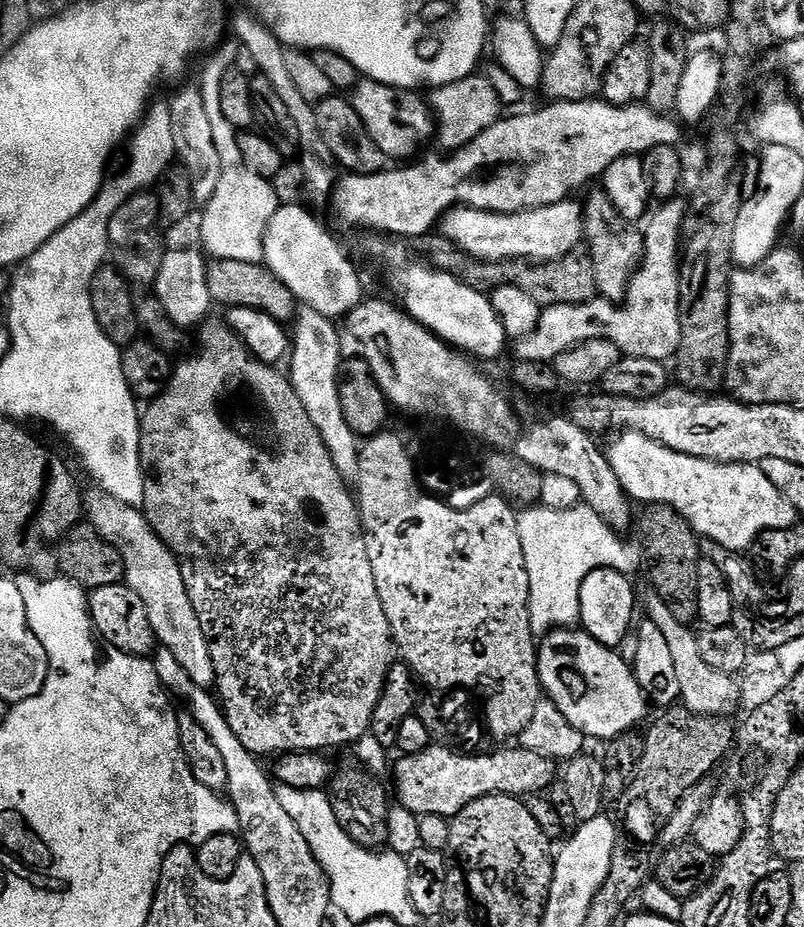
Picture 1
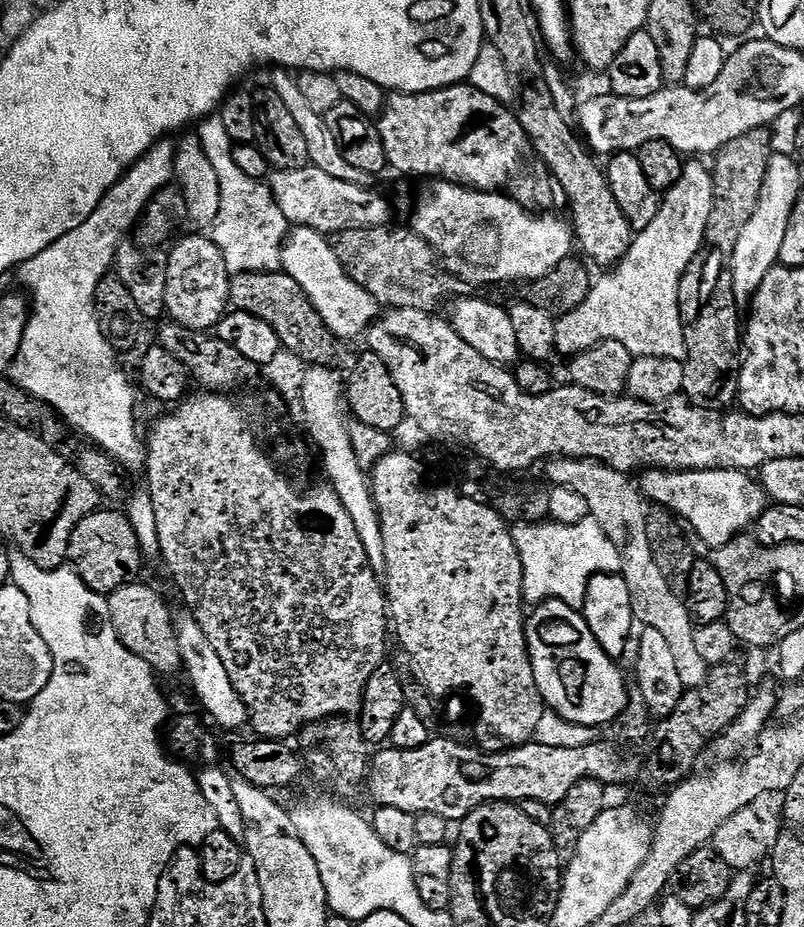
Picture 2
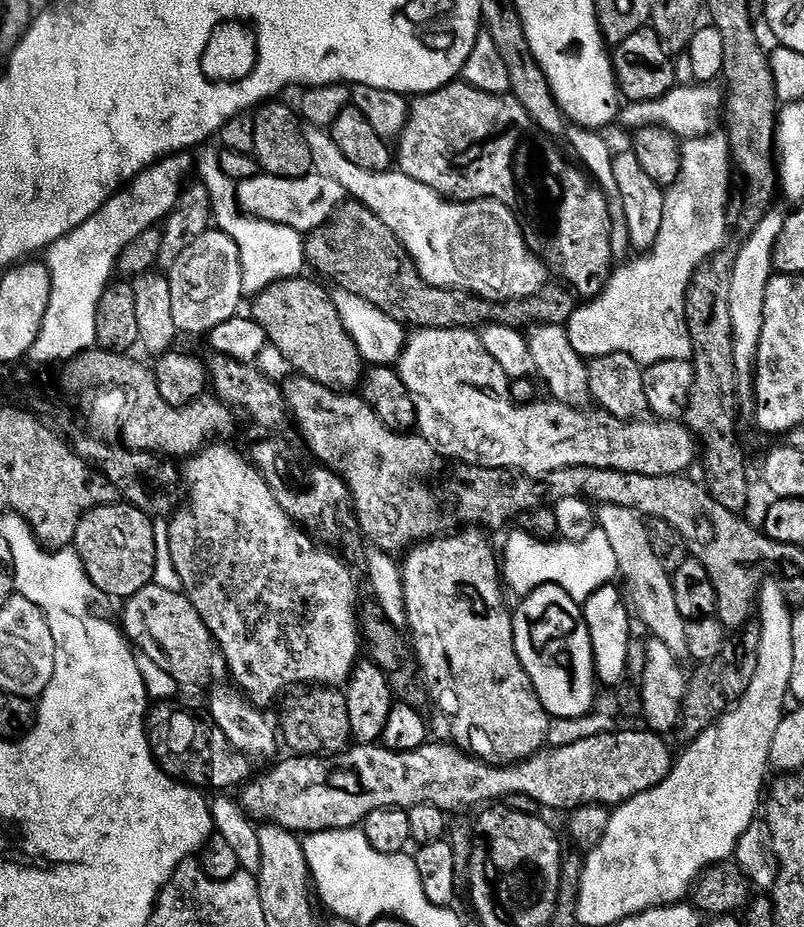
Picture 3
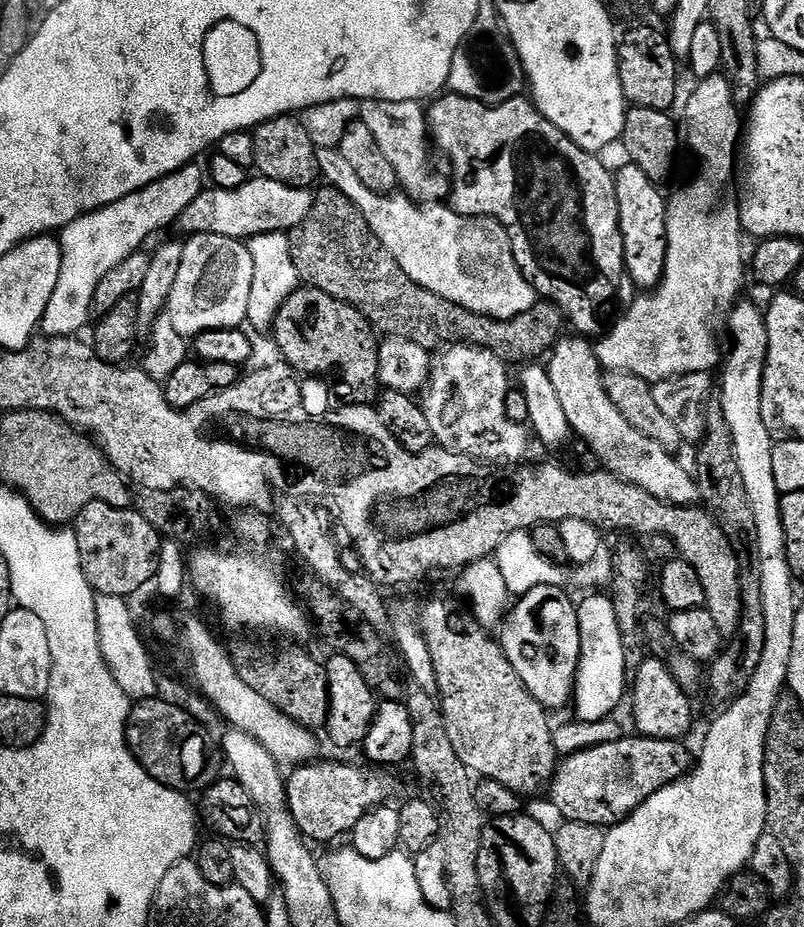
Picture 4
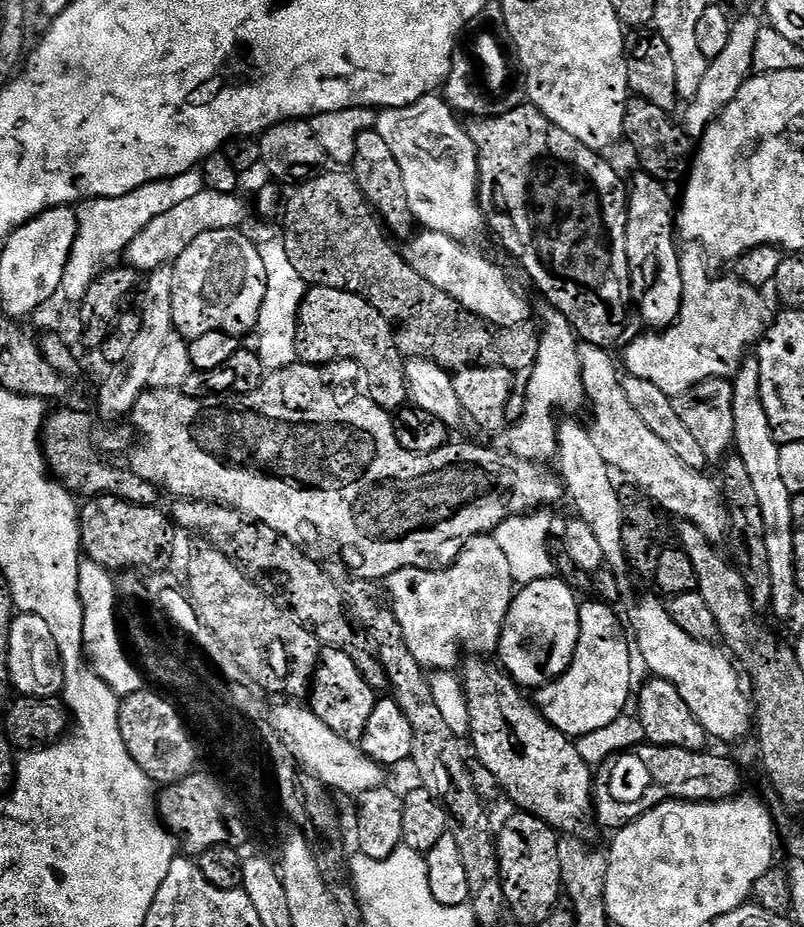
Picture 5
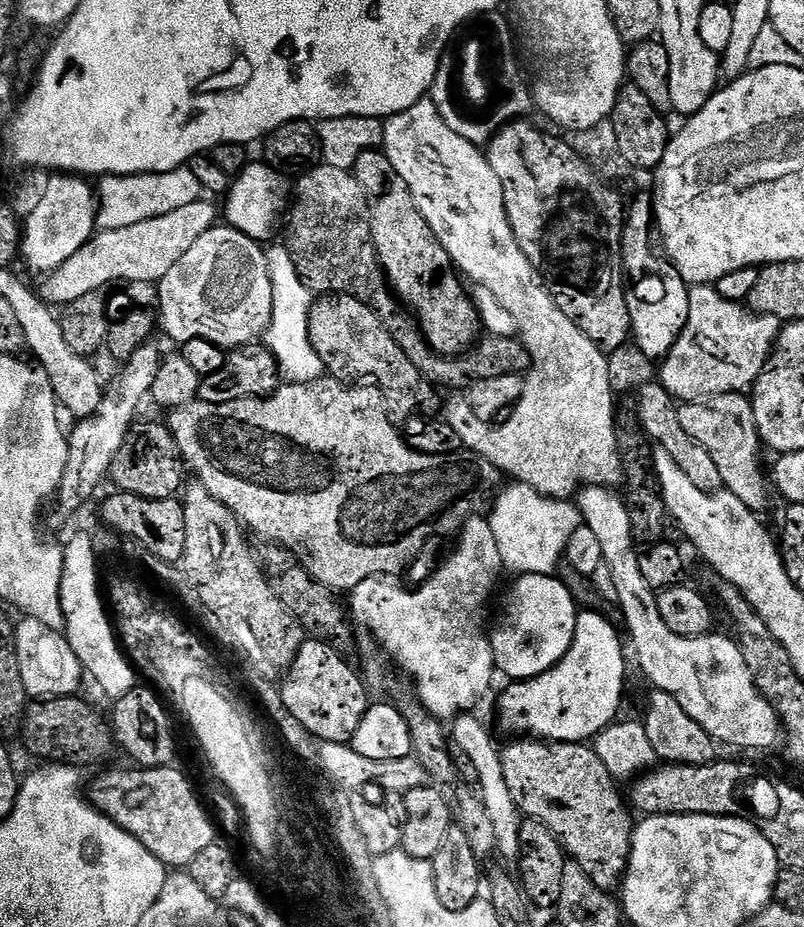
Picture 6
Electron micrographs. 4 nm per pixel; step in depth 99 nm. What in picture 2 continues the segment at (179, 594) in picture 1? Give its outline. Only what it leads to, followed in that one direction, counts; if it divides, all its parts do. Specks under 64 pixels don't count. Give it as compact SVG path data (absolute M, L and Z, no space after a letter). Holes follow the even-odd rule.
M187 610L177 611L174 616L178 650L181 651L181 665L188 672L188 678L194 688L194 692L203 706L210 714L211 718L226 730L236 730L249 723L248 708L244 700L234 690L230 676L226 671L226 666L222 663L222 658L218 658L218 650L210 646L210 638L198 626L198 622L192 617L192 613Z

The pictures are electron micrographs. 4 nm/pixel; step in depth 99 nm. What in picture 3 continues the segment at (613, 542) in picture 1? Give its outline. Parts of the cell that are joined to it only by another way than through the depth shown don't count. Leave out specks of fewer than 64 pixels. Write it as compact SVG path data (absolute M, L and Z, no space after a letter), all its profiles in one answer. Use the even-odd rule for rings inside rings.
M598 526L594 528L593 533L585 541L549 542L540 540L538 537L531 536L531 534L521 530L514 530L509 534L508 541L504 544L504 552L502 548L503 583L509 589L512 587L517 592L517 597L520 598L527 596L535 588L553 584L566 590L566 594L570 594L570 598L574 598L574 602L582 606L599 588L609 587L615 581L612 579L617 579L618 573L619 564L615 558L614 549L610 546L610 541L606 539L604 531Z

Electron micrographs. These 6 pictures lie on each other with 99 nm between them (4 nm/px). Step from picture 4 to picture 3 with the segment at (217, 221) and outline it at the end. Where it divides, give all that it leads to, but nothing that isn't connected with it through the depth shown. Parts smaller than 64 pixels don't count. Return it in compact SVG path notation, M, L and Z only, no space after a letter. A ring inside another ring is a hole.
M261 174L249 180L239 181L236 189L241 209L249 216L256 216L266 222L277 223L294 230L309 234L322 227L337 213L345 203L346 194L338 182L329 176L313 174L302 178L282 178Z

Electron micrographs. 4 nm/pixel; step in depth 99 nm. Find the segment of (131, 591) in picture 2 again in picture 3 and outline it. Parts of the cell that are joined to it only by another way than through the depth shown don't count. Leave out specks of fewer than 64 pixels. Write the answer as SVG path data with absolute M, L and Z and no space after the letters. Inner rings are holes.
M148 584L123 603L125 606L120 622L125 637L140 654L148 656L151 665L160 664L162 671L169 672L178 683L188 688L206 683L212 675L225 675L225 656L221 654L198 610L184 593L174 592L159 584Z

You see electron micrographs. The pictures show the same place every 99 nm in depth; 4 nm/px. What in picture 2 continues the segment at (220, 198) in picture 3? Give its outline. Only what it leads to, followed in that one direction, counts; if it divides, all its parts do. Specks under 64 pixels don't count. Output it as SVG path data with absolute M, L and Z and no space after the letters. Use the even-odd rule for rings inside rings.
M219 116L205 117L199 123L198 135L206 156L218 173L221 203L218 217L210 229L210 238L223 252L231 273L274 273L281 269L282 247L290 225L272 197L271 189L259 180L242 173L234 163L232 142Z

